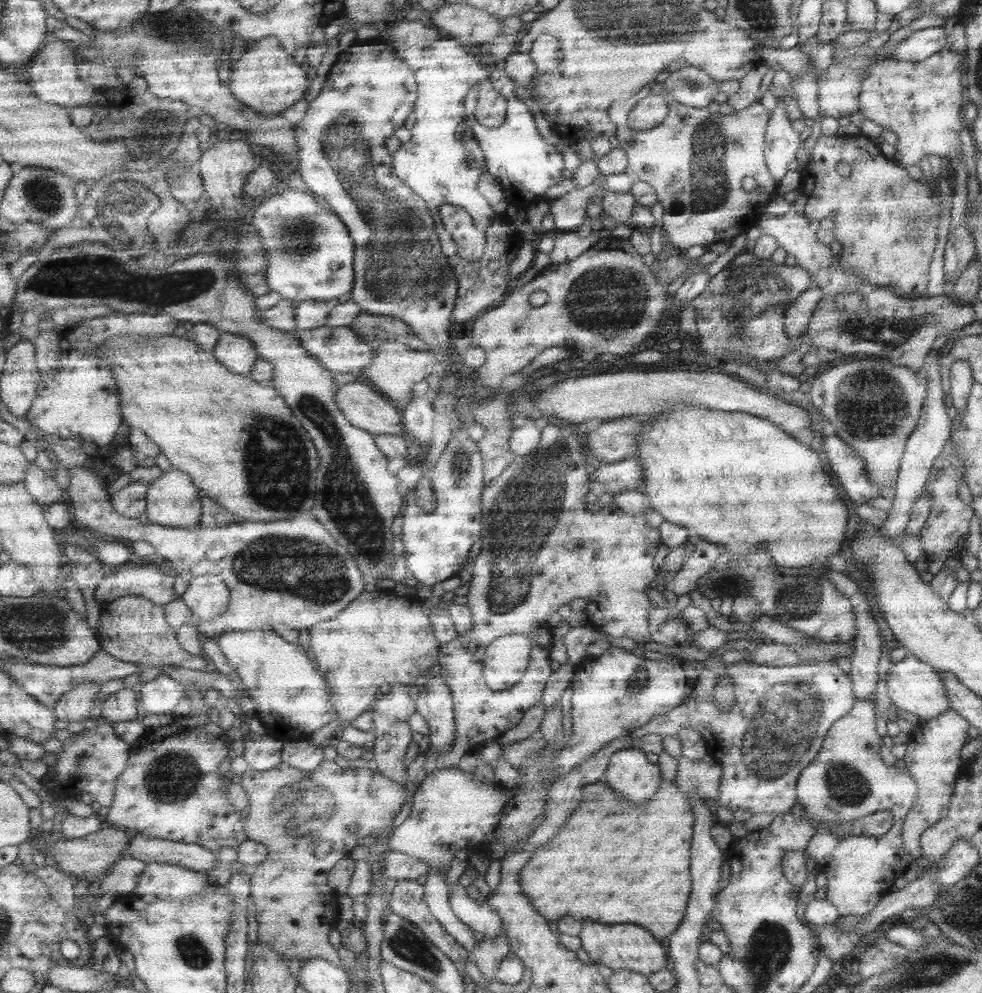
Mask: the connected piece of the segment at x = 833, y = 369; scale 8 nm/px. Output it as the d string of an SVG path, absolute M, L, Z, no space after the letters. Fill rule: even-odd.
M874 358L844 359L820 369L819 373L812 377L808 393L812 406L829 425L829 431L844 440L844 444L848 444L848 448L852 448L852 452L856 452L856 456L865 462L869 481L877 486L878 494L891 494L906 441L913 428L916 428L923 411L927 395L927 380L923 372L912 372L903 365L891 365L887 361Z

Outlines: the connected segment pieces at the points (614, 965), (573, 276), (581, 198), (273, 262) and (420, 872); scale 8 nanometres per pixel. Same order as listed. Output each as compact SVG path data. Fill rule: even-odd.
M586 920L582 924L579 937L582 950L591 958L594 964L602 964L606 968L614 970L631 970L644 976L653 972L666 969L667 954L656 937L648 930L634 924L598 924L592 920Z
M599 237L594 247L568 261L568 264L546 268L529 283L518 288L512 287L501 304L486 311L472 323L471 343L485 351L485 361L482 366L475 368L476 382L488 390L504 387L507 378L526 371L532 359L552 346L561 346L574 352L595 352L596 355L626 354L654 330L669 306L666 286L653 273L651 266L642 261L642 255L634 250L629 240ZM537 290L546 292L548 300L546 304L534 308L528 299Z
M600 176L588 188L574 189L551 201L548 216L556 233L576 233L587 220L588 201L602 194L605 188L606 176Z
M286 185L258 205L253 223L269 256L271 290L296 304L302 301L337 302L356 286L357 249L351 230L343 217L334 210L326 210L318 198Z
M391 850L387 852L386 863L383 864L383 872L386 872L386 880L418 880L428 875L432 866L428 861L411 854Z

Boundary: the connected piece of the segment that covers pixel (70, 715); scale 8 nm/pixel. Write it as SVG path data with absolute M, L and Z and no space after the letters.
M88 682L82 684L74 690L70 690L68 694L58 702L54 713L60 721L80 722L92 718L92 712L99 703L99 695L103 686L96 682Z

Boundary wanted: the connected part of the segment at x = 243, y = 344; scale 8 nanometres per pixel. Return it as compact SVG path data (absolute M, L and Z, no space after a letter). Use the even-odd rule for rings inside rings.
M222 333L220 342L214 351L215 355L232 372L246 376L250 376L260 360L259 351L254 340L232 333Z

